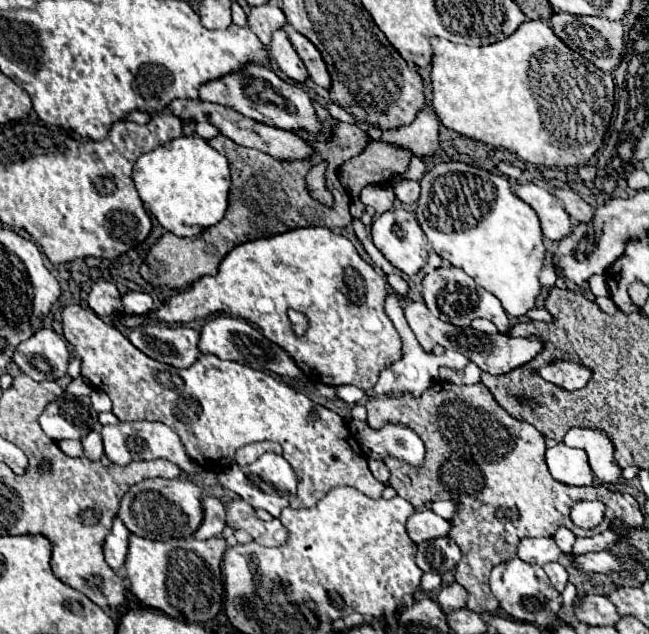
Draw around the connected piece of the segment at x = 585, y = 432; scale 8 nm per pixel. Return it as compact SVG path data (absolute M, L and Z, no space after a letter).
M574 427L564 435L568 447L580 447L588 455L590 469L604 483L616 483L622 475L622 469L614 461L614 445L602 429Z

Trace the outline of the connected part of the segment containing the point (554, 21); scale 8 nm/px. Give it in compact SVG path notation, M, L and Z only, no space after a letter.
M554 13L550 17L550 29L572 51L594 63L604 73L612 73L622 59L624 51L624 27L620 21L608 21L602 17L578 17L570 13Z

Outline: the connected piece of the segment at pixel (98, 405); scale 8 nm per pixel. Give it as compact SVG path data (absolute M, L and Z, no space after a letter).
M92 391L90 399L92 399L92 407L96 411L110 411L112 409L112 401L104 391Z

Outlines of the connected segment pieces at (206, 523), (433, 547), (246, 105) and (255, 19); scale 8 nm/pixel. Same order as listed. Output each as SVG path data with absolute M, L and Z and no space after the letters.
M206 497L202 499L202 509L204 509L204 519L200 527L194 531L194 537L196 539L218 537L226 525L226 511L224 511L222 501L214 497Z
M450 537L422 541L416 553L416 565L422 571L432 571L444 575L452 571L460 561L460 547Z
M246 65L242 67L242 71L236 71L234 75L226 75L222 79L210 81L200 87L200 99L226 105L258 123L278 127L284 131L304 131L308 135L318 135L322 131L322 123L318 121L316 109L308 93L296 85L282 81L272 69L266 67Z
M262 5L262 7L252 7L250 15L248 15L248 27L252 33L256 33L256 37L268 47L272 33L278 27L286 25L286 17L282 13L282 9L278 5Z

